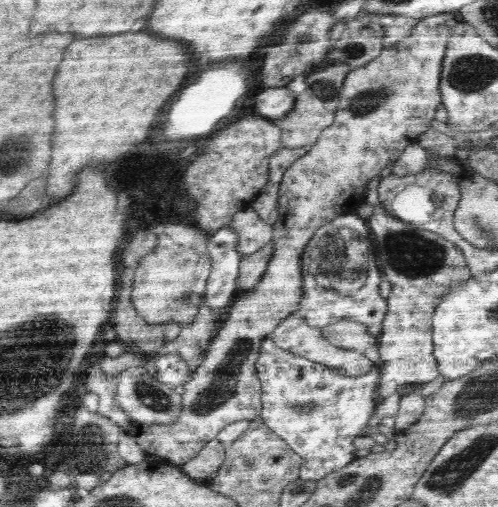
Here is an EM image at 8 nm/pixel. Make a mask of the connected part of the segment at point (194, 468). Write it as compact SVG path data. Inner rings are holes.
M217 438L202 447L200 454L192 460L188 460L182 471L193 479L201 478L208 480L218 473L224 463L226 446Z

